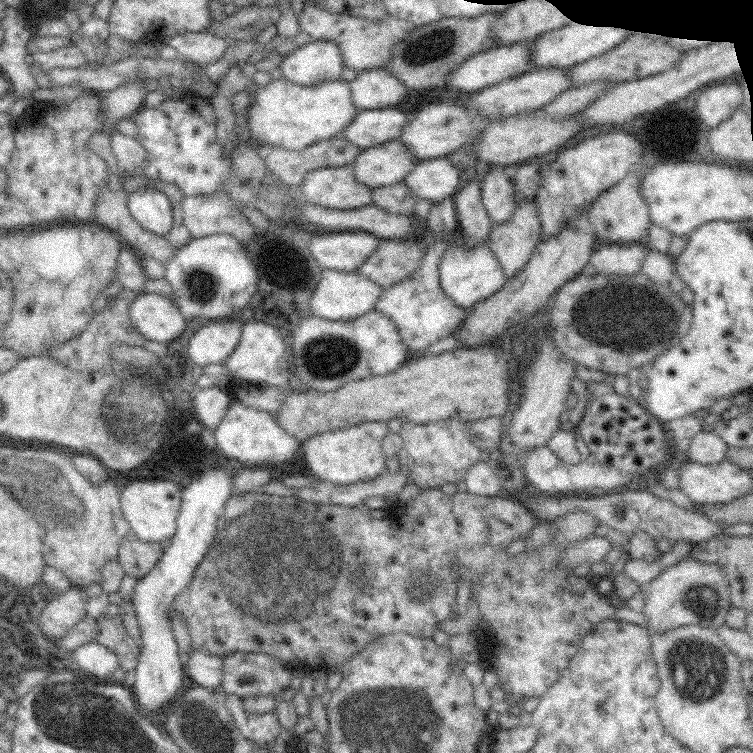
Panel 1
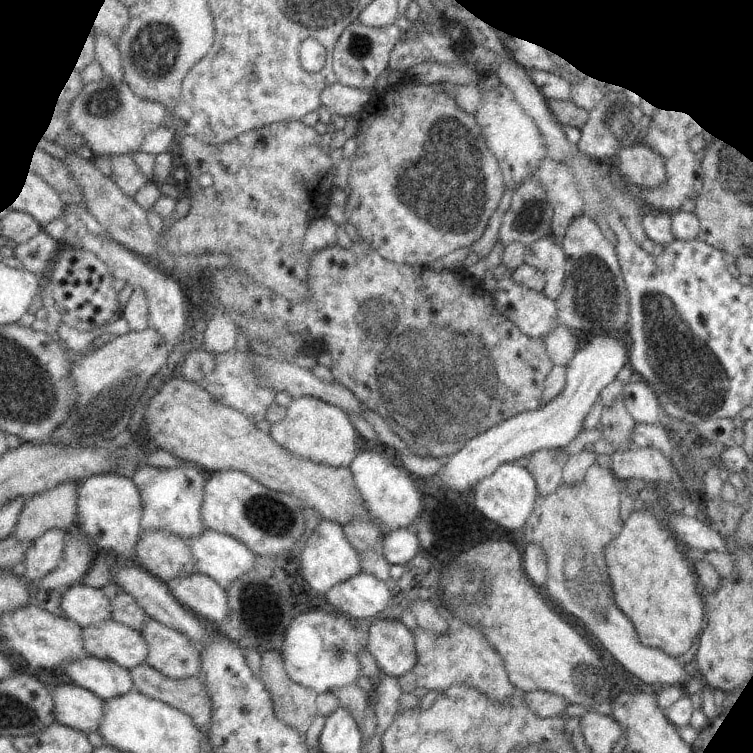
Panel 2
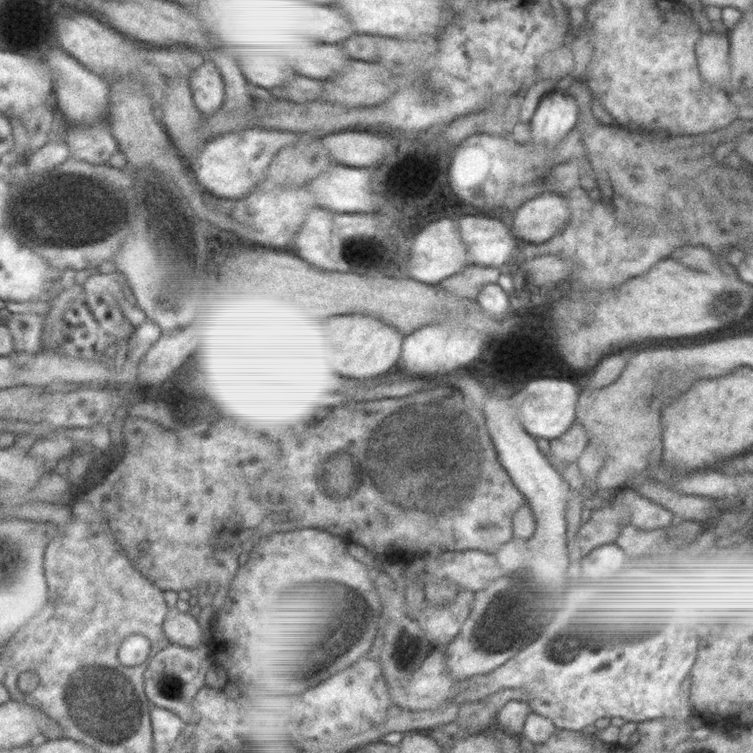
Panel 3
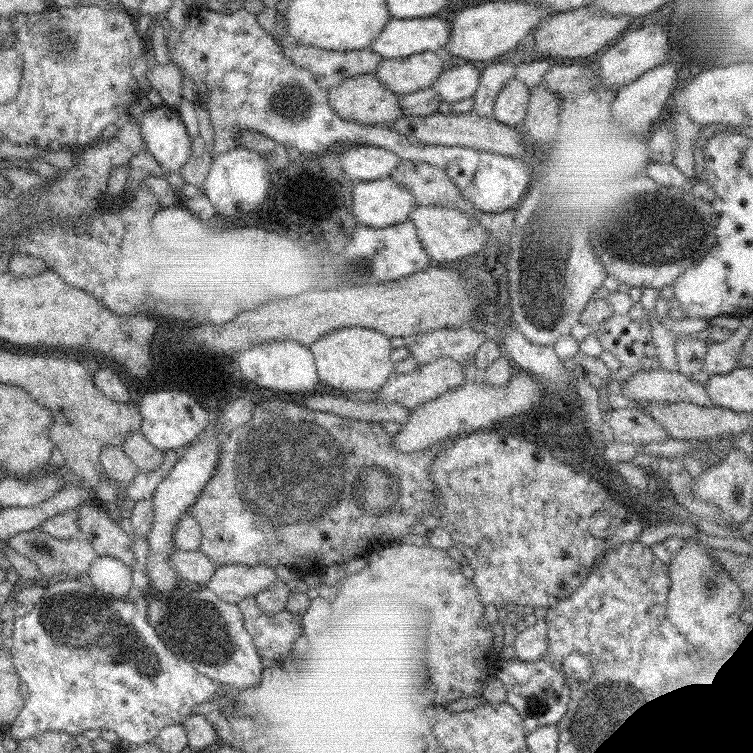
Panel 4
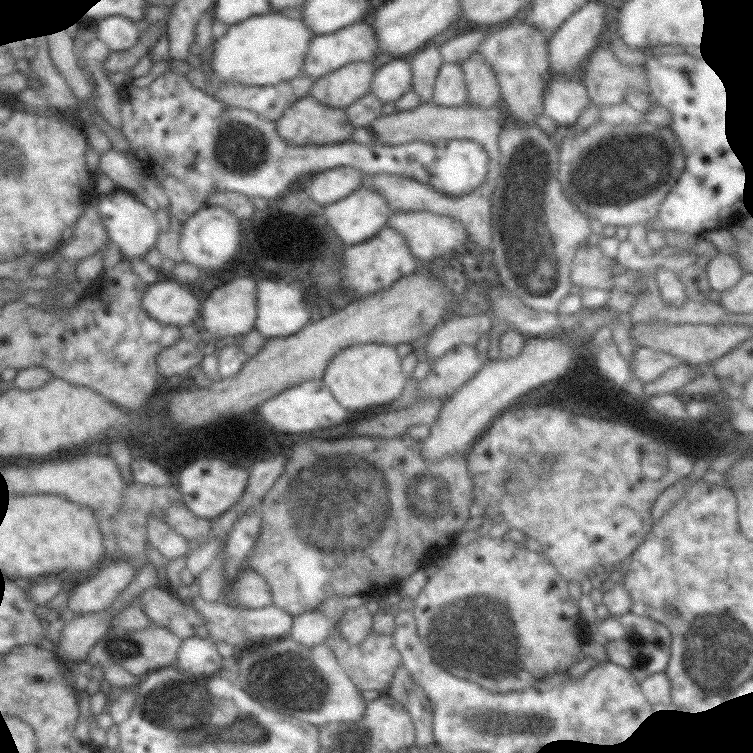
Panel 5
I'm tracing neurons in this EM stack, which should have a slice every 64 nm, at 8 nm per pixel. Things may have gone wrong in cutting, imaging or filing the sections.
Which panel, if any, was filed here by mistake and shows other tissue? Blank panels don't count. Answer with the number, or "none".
none

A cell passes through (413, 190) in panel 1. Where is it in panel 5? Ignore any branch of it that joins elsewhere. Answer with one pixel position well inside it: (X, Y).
(391, 81)

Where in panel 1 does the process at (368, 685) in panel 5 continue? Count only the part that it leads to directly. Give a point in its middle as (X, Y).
(263, 727)

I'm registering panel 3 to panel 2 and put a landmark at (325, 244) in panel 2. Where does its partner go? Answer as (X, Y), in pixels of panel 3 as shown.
(255, 505)

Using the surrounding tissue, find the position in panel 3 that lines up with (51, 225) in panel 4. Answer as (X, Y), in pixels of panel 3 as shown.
(665, 214)

